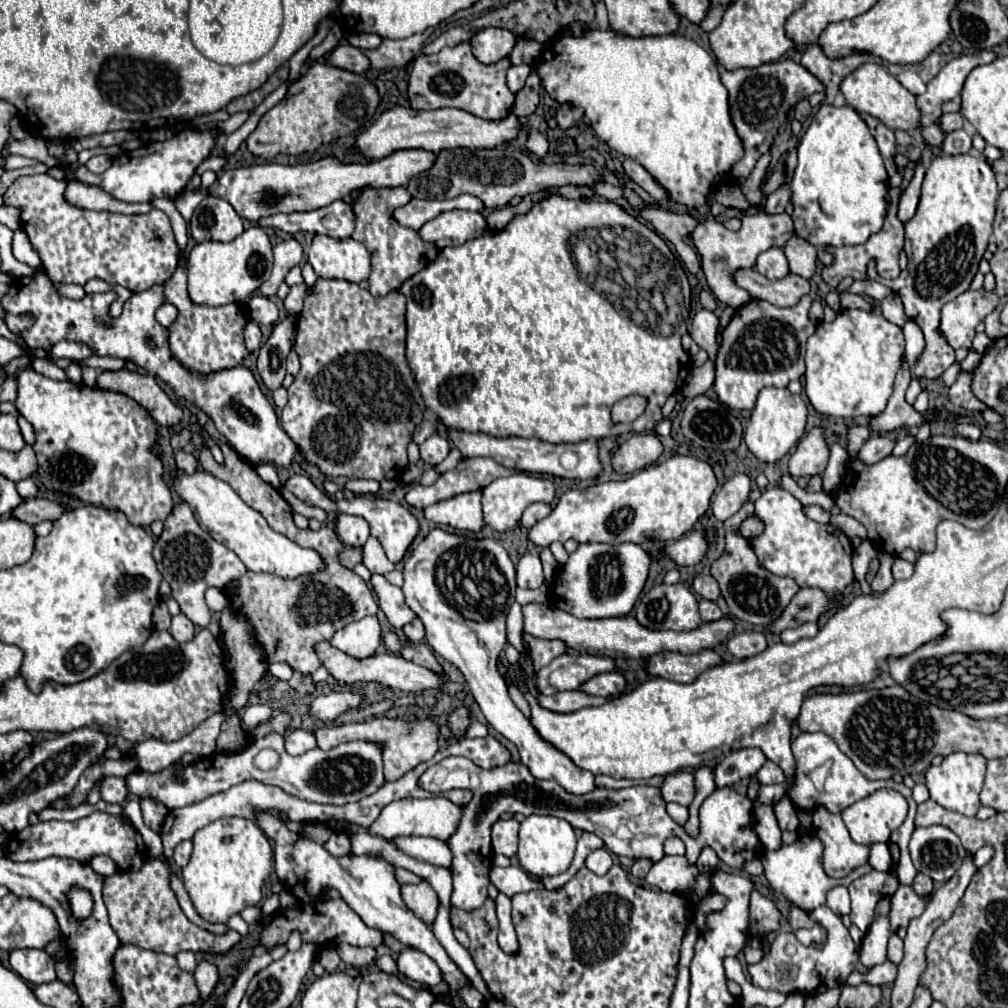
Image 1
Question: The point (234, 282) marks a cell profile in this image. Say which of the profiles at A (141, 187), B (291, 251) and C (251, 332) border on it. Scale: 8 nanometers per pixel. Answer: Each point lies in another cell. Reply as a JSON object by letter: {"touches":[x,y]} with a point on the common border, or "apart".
{"A":"apart","B":{"touches":[271,270]},"C":"apart"}

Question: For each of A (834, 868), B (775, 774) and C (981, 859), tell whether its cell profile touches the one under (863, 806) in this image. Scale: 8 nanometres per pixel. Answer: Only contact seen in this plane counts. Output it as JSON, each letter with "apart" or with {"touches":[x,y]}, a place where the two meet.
{"A":{"touches":[849,832]},"B":"apart","C":"apart"}

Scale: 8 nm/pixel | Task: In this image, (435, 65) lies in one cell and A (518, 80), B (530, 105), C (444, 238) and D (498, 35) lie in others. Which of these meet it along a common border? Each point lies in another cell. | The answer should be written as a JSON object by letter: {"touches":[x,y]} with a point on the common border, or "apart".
{"A":{"touches":[507,83]},"B":{"touches":[514,102]},"C":"apart","D":{"touches":[483,62]}}

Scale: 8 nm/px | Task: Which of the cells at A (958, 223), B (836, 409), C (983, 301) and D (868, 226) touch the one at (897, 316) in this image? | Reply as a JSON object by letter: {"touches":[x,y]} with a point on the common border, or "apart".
{"A":{"touches":[902,303]},"B":{"touches":[886,318]},"C":"apart","D":"apart"}

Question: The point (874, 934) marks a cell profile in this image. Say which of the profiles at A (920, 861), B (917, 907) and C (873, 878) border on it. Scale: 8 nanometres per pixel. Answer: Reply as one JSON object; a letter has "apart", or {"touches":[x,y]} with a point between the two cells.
{"A":"apart","B":{"touches":[887,916]},"C":{"touches":[874,913]}}

